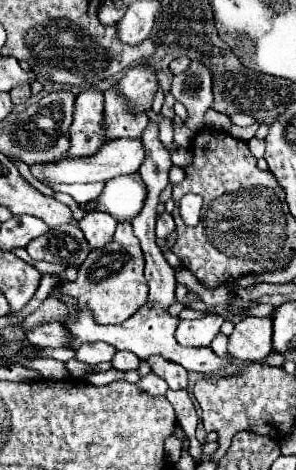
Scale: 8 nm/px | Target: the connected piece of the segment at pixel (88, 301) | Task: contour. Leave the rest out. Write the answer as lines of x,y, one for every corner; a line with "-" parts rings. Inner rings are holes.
121,221
121,223
117,223
115,237
107,245
103,245
103,249
93,249
89,253
87,261
79,267
77,281
75,283
65,281
61,287
61,293
75,297
83,309
93,311
95,321
101,325
123,323
147,301
147,281
143,275
143,265
145,265
143,253
141,253
137,237
133,235
131,223
-
103,255
115,255
115,265
101,267
99,259
-
83,281
85,281
85,287
83,287

